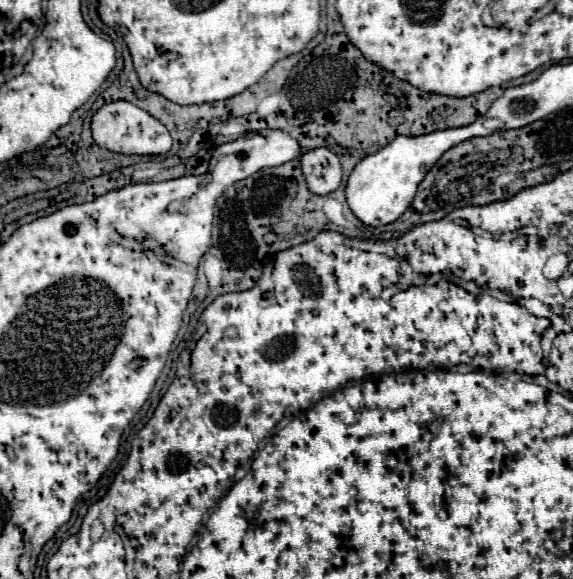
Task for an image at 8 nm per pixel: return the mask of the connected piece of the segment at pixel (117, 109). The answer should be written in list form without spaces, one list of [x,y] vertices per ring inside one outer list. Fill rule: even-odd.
[[[117,100],[103,104],[91,120],[91,130],[93,138],[101,148],[107,148],[111,152],[121,152],[121,154],[165,154],[171,150],[171,136],[167,128],[159,122],[153,120],[145,110],[137,108],[131,102]]]

